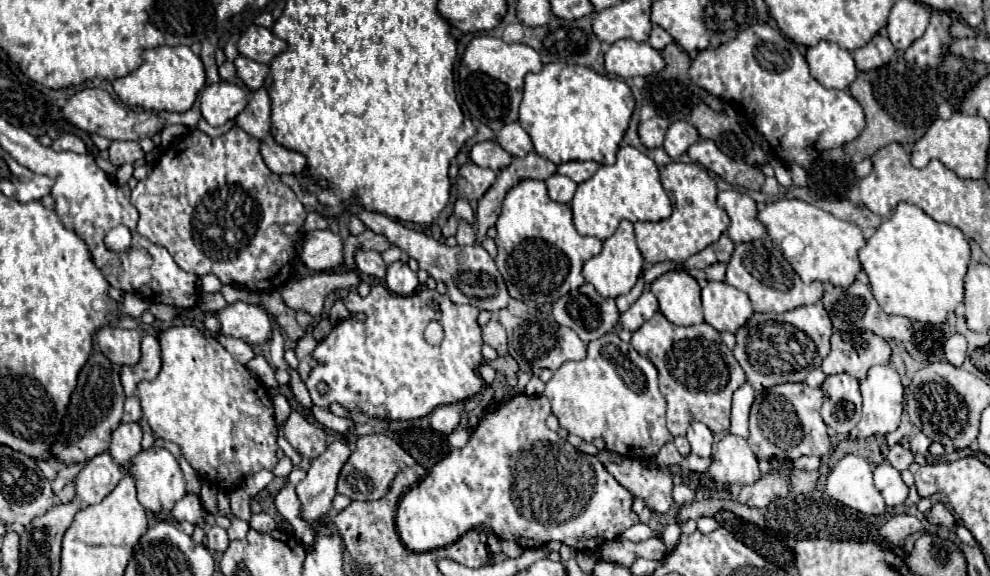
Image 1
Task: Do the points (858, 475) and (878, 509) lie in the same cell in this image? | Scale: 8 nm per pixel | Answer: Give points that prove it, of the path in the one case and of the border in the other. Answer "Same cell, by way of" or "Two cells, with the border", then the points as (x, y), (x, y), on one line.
Same cell, by way of (863, 491), (879, 504)

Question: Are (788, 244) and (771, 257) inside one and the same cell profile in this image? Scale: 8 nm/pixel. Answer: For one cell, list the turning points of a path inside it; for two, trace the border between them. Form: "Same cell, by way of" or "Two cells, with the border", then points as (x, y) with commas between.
Two cells, with the border (767, 236), (782, 251), (786, 261), (792, 265), (794, 271), (796, 271), (805, 284), (819, 281), (824, 285)

